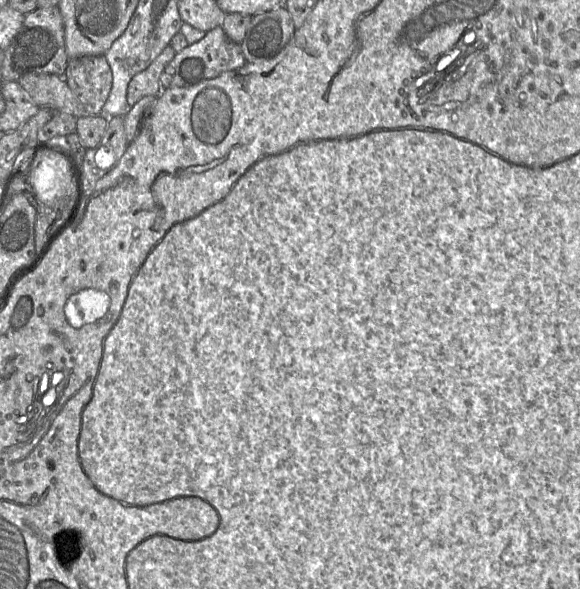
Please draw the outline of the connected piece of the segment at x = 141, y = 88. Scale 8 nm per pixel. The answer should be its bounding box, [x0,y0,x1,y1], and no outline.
[127,44,175,107]

